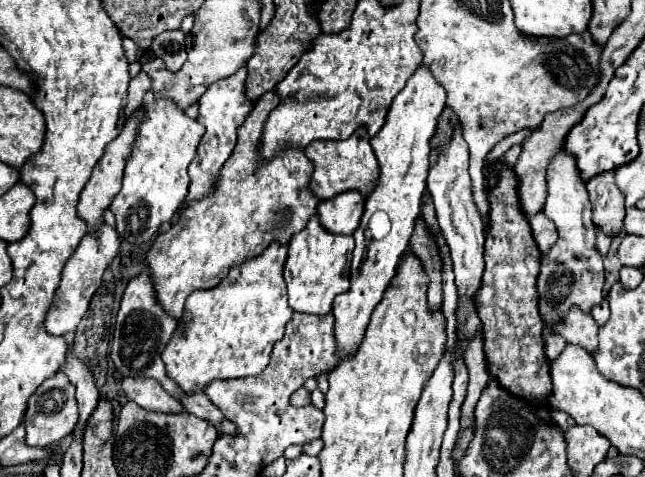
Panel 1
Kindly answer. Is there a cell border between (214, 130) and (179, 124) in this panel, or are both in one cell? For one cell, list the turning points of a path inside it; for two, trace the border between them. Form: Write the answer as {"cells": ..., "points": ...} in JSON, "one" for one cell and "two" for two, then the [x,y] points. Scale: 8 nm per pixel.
{"cells":"two","points":[[184,205],[190,186],[188,167],[196,156],[201,136],[204,134],[204,126],[197,122],[197,119]]}

